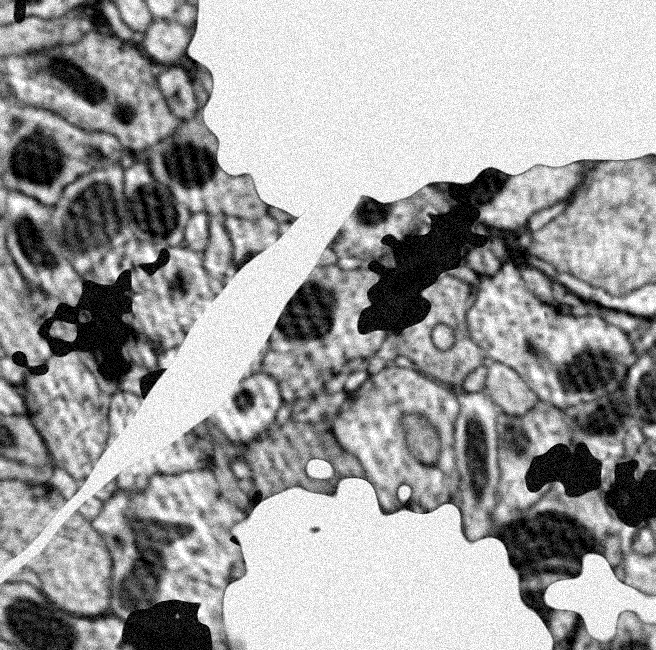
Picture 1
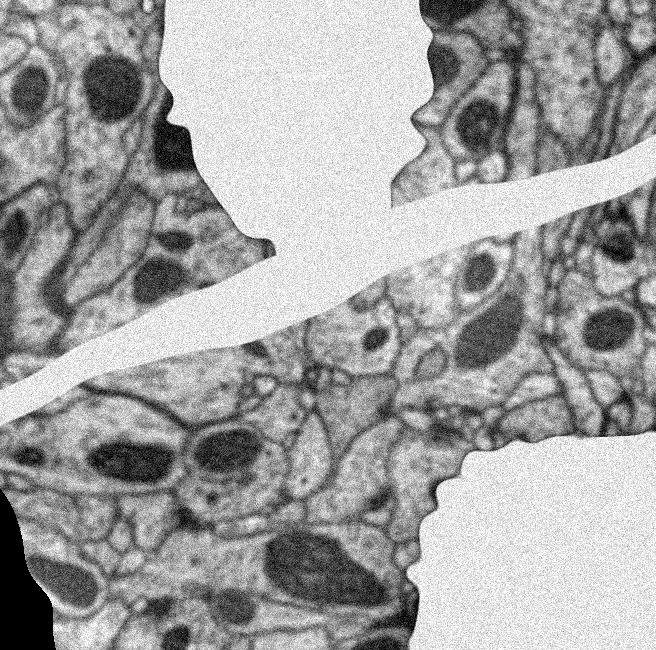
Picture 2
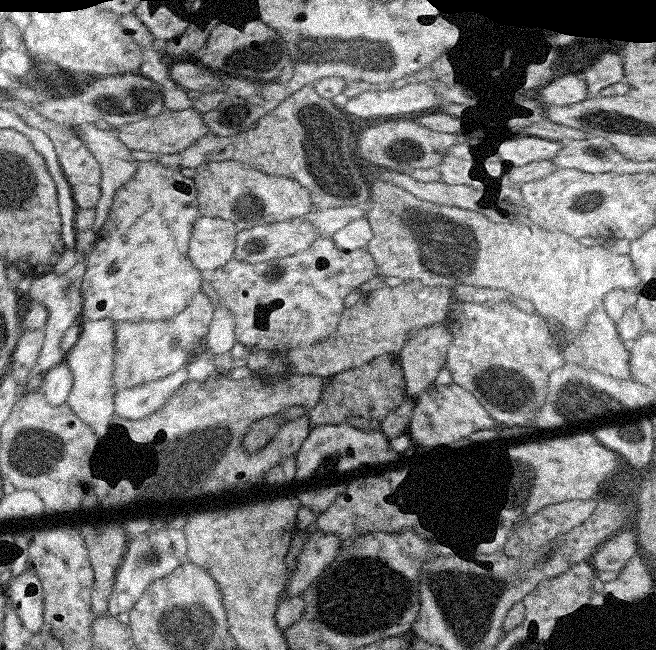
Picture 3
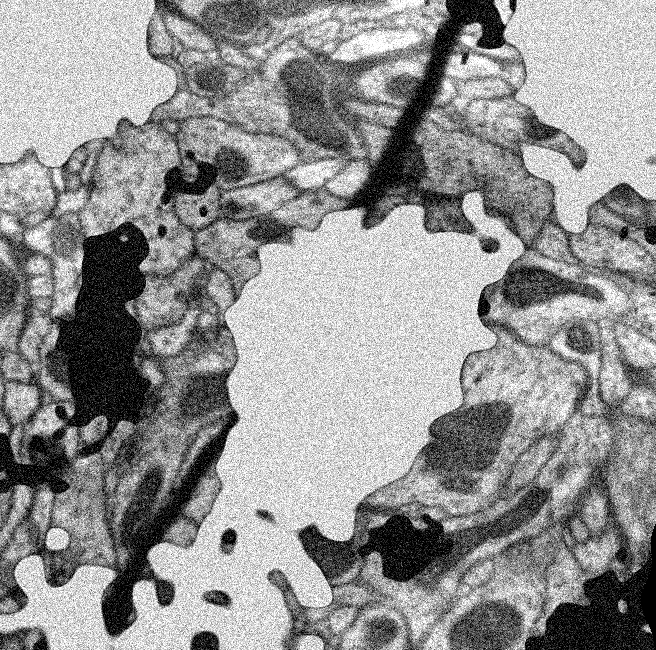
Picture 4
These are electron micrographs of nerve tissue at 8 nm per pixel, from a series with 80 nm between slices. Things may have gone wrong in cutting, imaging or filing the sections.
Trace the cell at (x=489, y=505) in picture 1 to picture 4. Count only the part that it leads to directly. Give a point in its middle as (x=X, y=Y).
(x=244, y=203)

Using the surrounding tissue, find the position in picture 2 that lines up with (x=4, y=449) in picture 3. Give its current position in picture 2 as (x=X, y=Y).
(x=639, y=327)

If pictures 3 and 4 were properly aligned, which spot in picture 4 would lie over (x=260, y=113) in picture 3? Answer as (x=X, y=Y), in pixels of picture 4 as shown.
(x=239, y=74)

